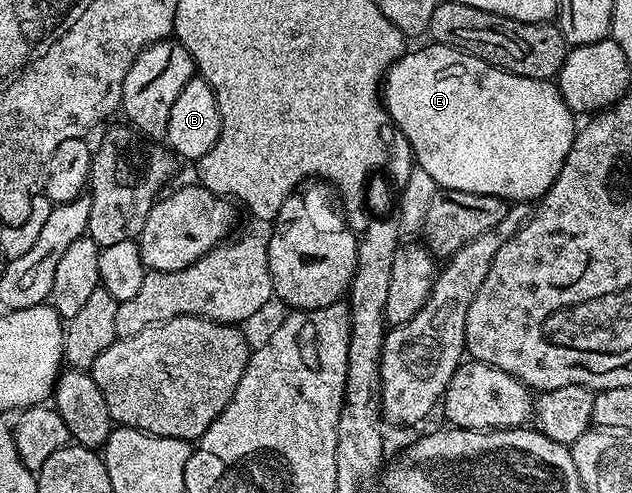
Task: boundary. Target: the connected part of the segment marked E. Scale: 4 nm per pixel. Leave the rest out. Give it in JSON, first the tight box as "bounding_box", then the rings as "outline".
{"bounding_box":[383,45,575,201],"outline":[[[428,45],[421,51],[421,55],[402,54],[396,63],[389,66],[387,78],[383,83],[383,102],[392,126],[397,126],[405,134],[409,147],[413,150],[416,166],[422,167],[434,178],[438,188],[447,191],[470,191],[480,195],[499,197],[506,201],[537,201],[549,189],[550,183],[555,181],[557,169],[563,165],[565,152],[571,149],[575,134],[575,116],[568,110],[556,86],[547,79],[523,79],[512,75],[510,71],[494,69],[490,63],[482,63],[473,55],[466,55],[454,47]]]}

